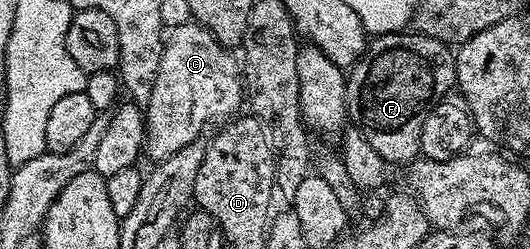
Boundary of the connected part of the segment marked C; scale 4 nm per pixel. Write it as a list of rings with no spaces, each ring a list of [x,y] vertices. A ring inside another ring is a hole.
[[[197,23],[169,30],[162,46],[160,71],[152,95],[144,106],[146,114],[145,154],[157,163],[176,155],[180,147],[188,147],[203,136],[202,132],[217,117],[229,118],[244,105],[244,78],[240,61],[229,48],[220,44]],[[229,113],[234,113],[230,114]]]

